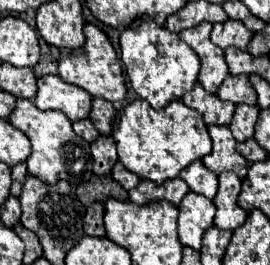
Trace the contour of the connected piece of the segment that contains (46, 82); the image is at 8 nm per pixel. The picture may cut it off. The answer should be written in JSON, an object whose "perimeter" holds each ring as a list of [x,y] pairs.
{"perimeter":[[[55,74],[37,78],[37,96],[33,102],[39,110],[61,110],[69,120],[87,118],[91,108],[89,92],[63,82]]]}

